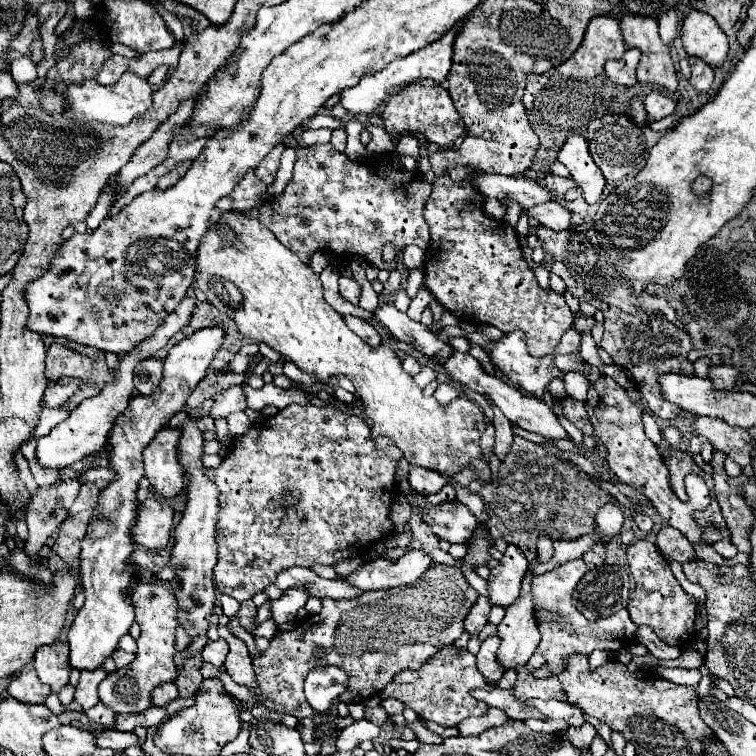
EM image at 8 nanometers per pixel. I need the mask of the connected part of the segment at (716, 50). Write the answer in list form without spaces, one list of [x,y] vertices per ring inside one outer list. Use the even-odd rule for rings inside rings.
[[[690,12],[682,24],[682,44],[688,56],[704,60],[712,68],[720,68],[728,58],[728,38],[704,12]]]

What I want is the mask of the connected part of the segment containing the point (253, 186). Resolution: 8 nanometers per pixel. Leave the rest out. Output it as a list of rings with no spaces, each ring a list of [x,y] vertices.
[[[248,172],[248,176],[240,180],[240,184],[232,190],[232,194],[218,202],[218,208],[222,212],[228,212],[228,210],[246,212],[250,208],[258,208],[260,204],[264,204],[266,196],[268,196],[266,184],[254,172]]]

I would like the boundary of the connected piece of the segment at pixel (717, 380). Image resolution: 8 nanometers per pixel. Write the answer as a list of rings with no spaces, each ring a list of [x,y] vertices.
[[[716,366],[710,370],[710,382],[714,384],[714,388],[722,388],[722,390],[734,390],[738,376],[740,376],[738,368],[732,366]]]

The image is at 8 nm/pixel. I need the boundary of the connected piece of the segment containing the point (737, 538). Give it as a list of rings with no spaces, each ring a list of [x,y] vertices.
[[[714,452],[712,454],[712,468],[714,468],[714,492],[720,502],[724,520],[730,530],[730,542],[738,548],[738,552],[750,554],[750,530],[754,524],[754,516],[746,500],[740,496],[740,486],[748,480],[746,476],[730,478],[724,472],[724,454]]]

